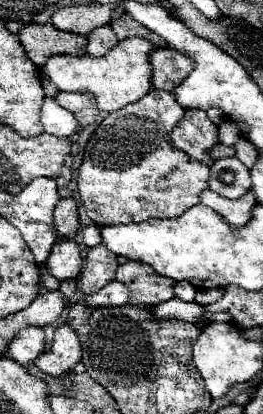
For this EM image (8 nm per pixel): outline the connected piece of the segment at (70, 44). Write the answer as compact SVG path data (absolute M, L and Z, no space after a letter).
M28 24L18 30L18 40L24 46L28 58L42 68L50 56L70 54L84 56L86 54L86 36L78 36L72 32L62 32L52 24Z

